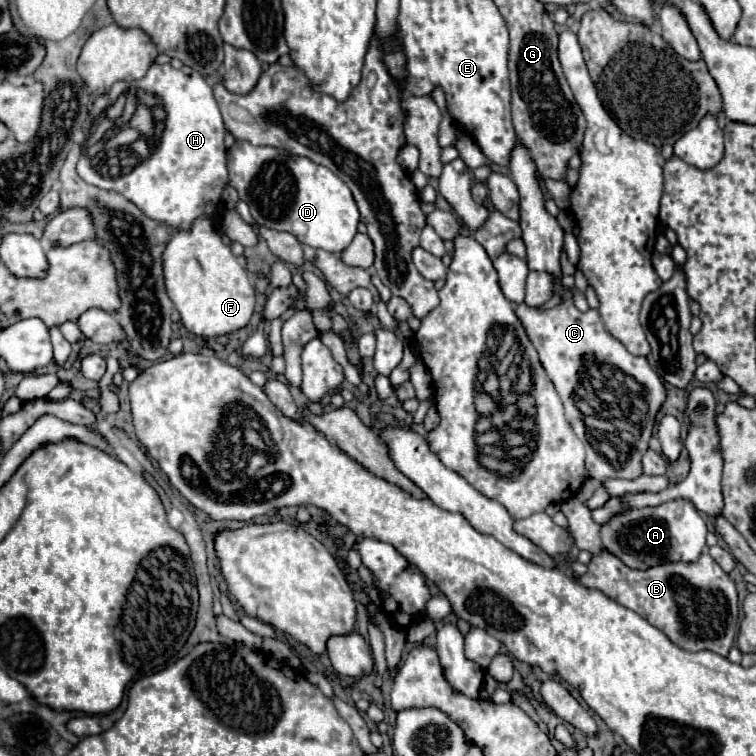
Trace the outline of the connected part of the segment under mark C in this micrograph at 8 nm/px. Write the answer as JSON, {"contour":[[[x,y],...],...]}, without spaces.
{"contour":[[[570,296],[568,302],[552,310],[518,304],[516,314],[562,398],[568,422],[584,442],[590,478],[598,482],[638,478],[642,474],[640,460],[652,436],[654,416],[666,398],[666,388],[648,360],[630,354],[622,342],[610,336],[598,310],[580,312]]]}

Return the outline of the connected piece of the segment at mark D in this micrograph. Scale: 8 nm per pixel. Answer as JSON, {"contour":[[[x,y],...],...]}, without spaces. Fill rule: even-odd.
{"contour":[[[236,140],[228,148],[230,184],[238,190],[240,200],[250,206],[250,214],[262,226],[292,232],[302,244],[342,254],[358,234],[360,212],[350,188],[326,166],[310,158],[292,158],[280,148],[254,146]]]}

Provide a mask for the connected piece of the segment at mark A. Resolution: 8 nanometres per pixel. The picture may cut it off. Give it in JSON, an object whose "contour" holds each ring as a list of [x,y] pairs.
{"contour":[[[684,498],[664,502],[656,508],[640,508],[640,510],[628,510],[626,514],[616,514],[608,524],[602,524],[602,542],[604,548],[608,548],[612,554],[622,558],[626,566],[630,568],[646,568],[646,566],[656,566],[658,562],[694,562],[702,554],[706,546],[706,522],[694,510],[692,502],[686,502]]]}

